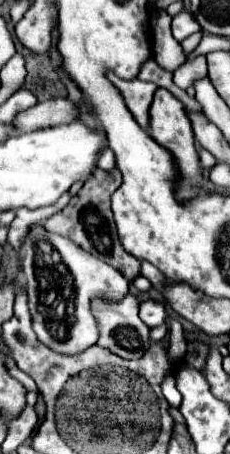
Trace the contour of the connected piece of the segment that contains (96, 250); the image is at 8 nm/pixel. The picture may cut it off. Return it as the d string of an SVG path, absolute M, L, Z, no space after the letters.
M95 168L89 174L89 178L85 180L83 188L77 192L75 200L71 200L63 210L59 210L51 218L47 218L45 228L49 228L49 232L57 232L61 236L71 238L75 244L79 244L93 256L97 256L97 258L105 260L107 264L111 264L113 268L121 270L127 280L133 280L135 276L139 276L139 260L135 260L131 254L125 252L125 248L121 248L121 240L119 240L117 226L115 226L115 220L111 216L111 206L109 206L111 196L119 188L119 184L121 184L121 172L117 168L113 168L109 172Z

